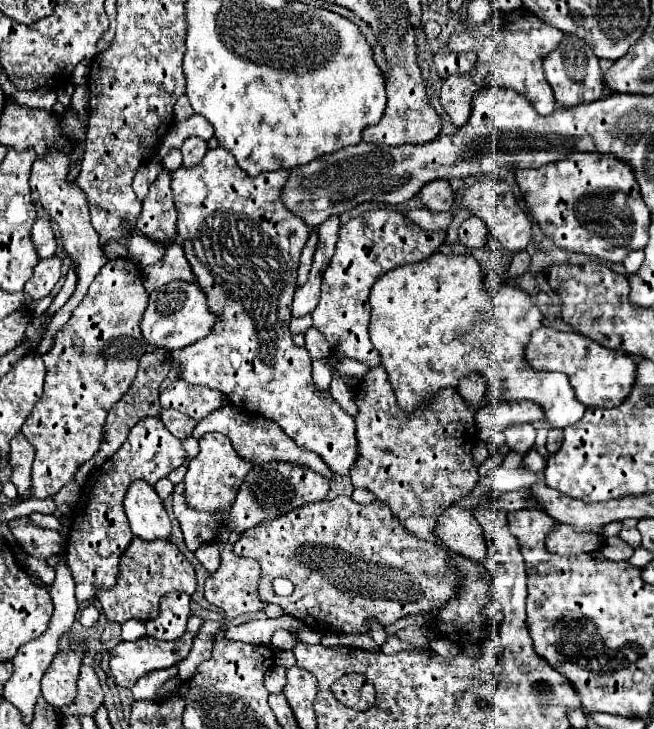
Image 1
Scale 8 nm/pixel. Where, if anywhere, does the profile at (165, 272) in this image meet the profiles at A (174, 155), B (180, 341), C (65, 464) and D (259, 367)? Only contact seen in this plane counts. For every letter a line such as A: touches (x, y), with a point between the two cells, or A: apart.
A: apart
B: touches (170, 281)
C: touches (142, 281)
D: touches (186, 259)

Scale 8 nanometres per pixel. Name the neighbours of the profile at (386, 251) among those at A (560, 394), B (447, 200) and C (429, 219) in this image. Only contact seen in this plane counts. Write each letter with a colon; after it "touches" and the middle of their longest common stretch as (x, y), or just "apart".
A: touches (369, 303)
B: apart
C: touches (419, 226)

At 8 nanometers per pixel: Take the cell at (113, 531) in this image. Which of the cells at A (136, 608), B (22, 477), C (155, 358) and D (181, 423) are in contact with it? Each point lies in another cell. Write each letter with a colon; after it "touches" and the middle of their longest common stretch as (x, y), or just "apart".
A: touches (118, 571)
B: apart
C: touches (119, 448)
D: touches (168, 429)

